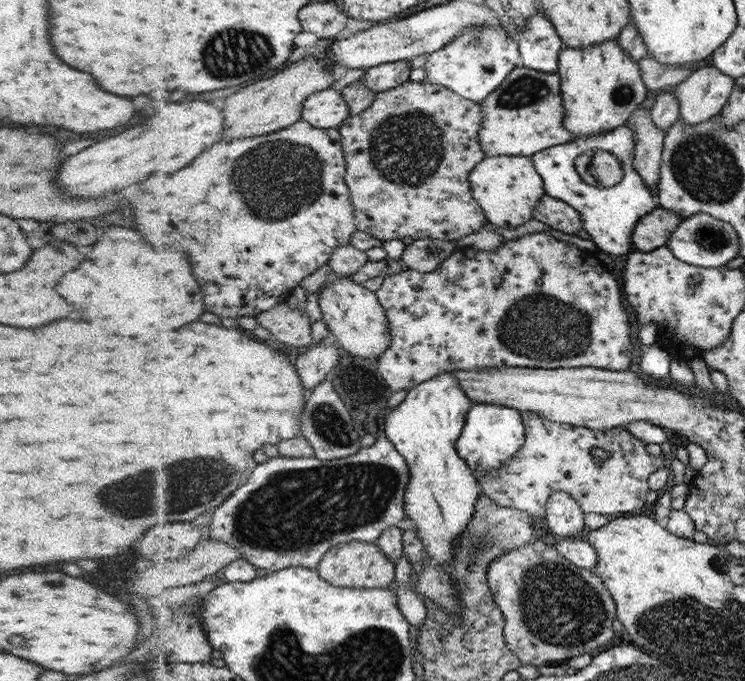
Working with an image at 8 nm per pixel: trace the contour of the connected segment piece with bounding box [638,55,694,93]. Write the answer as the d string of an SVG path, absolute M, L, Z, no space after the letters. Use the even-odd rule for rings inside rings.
M647 55L639 61L643 78L648 90L657 93L663 90L674 89L682 81L691 76L691 69L684 66L670 66L662 62L656 62L656 58Z

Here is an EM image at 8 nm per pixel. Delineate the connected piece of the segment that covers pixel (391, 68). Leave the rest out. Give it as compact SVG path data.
M408 61L386 63L369 69L361 80L372 90L382 93L402 86L409 80L411 70L411 64Z

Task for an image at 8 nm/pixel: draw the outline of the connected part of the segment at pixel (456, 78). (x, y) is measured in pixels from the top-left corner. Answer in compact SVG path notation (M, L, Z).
M490 27L468 30L426 58L423 67L426 70L424 80L439 82L442 86L463 95L464 98L480 103L507 80L508 76L520 66L521 61L519 46L512 37L508 37L506 29Z

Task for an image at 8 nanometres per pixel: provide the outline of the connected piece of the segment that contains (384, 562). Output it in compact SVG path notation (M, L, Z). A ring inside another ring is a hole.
M356 540L330 549L318 569L325 579L336 586L382 588L396 581L397 563L378 543Z

